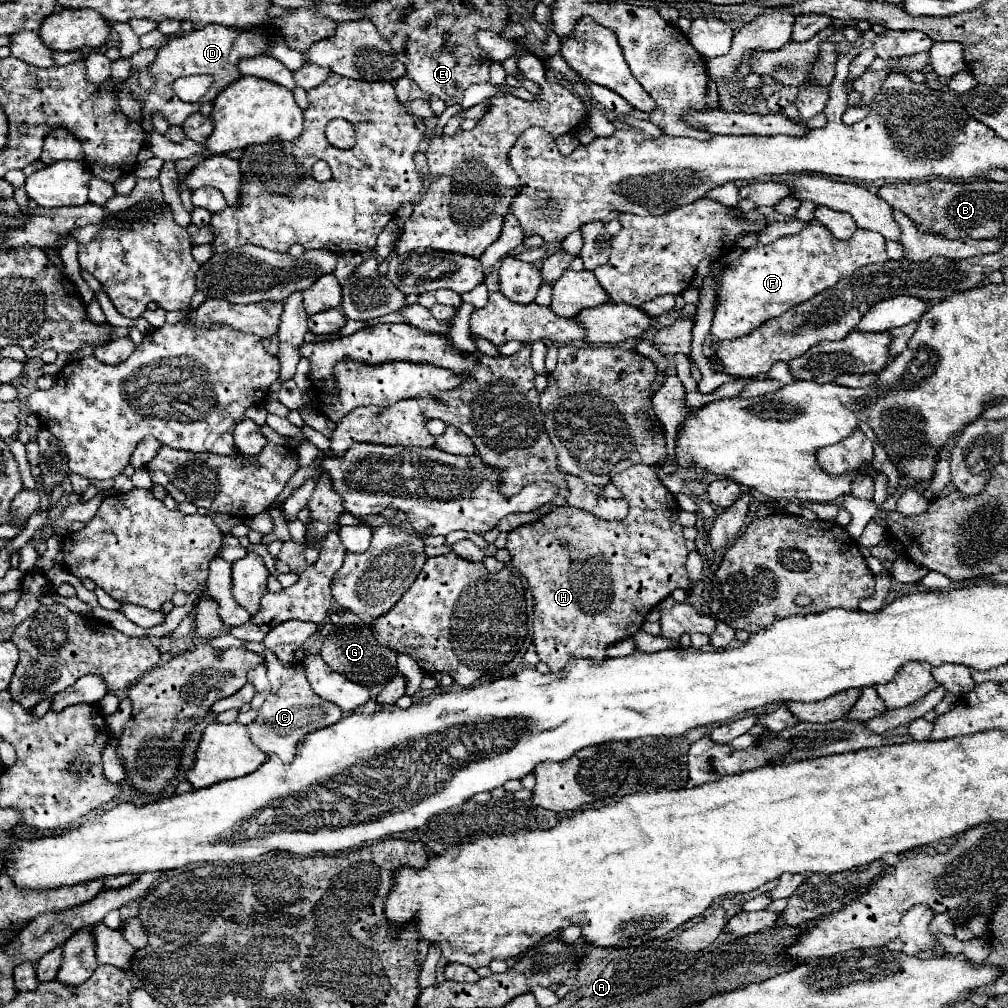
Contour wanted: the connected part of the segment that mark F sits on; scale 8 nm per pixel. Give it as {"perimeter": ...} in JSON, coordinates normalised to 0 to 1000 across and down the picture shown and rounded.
{"perimeter":[[[812,218],[786,234],[772,236],[764,244],[742,246],[730,260],[726,260],[714,274],[714,288],[710,296],[710,315],[706,333],[712,337],[728,337],[754,325],[760,317],[776,313],[780,308],[804,298],[806,294],[825,286],[831,278],[847,272],[849,266],[877,260],[877,236],[871,230],[851,226],[843,238],[827,236]]]}

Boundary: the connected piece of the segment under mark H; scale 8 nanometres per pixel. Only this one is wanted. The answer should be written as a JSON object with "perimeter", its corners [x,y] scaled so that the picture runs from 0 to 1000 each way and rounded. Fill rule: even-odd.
{"perimeter":[[[629,460],[623,466],[613,468],[611,472],[607,472],[607,480],[619,490],[619,496],[625,500],[623,512],[619,516],[615,516],[615,518],[591,516],[591,512],[587,512],[583,508],[575,508],[573,504],[550,504],[546,510],[542,510],[540,514],[532,516],[530,520],[522,520],[522,524],[514,524],[512,528],[504,530],[504,542],[502,542],[502,546],[508,550],[510,563],[514,563],[514,567],[518,571],[522,571],[522,575],[526,579],[526,585],[528,585],[528,591],[530,591],[530,627],[528,627],[530,633],[528,635],[530,635],[530,641],[532,641],[532,649],[536,651],[536,657],[540,657],[548,667],[550,665],[558,665],[563,659],[565,653],[583,653],[583,655],[597,657],[601,653],[601,643],[605,639],[611,639],[613,635],[629,631],[635,625],[637,617],[641,615],[641,609],[651,599],[655,599],[655,595],[663,593],[673,583],[683,585],[683,581],[685,581],[685,573],[681,569],[683,544],[681,544],[681,536],[677,532],[677,520],[673,518],[675,504],[673,504],[671,494],[659,484],[659,480],[653,476],[653,472],[649,470],[649,466],[645,462],[639,462],[639,460]]]}

